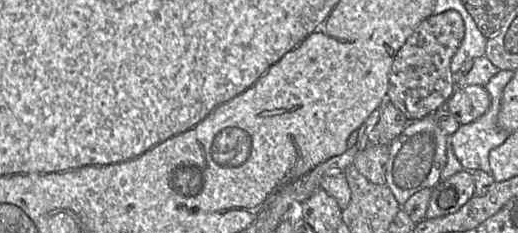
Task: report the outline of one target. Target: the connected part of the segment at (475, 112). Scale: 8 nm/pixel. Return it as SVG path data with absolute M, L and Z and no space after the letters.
M465 85L456 88L445 108L460 124L468 124L484 115L490 104L490 95L484 86Z

